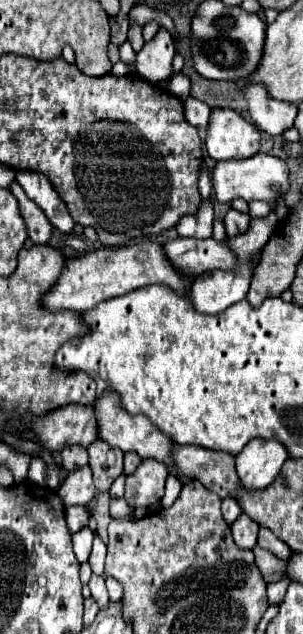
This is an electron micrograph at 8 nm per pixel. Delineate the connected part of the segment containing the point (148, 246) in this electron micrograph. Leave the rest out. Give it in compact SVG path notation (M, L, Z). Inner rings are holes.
M145 240L141 244L121 246L117 250L99 248L85 256L67 260L67 264L63 268L63 276L55 282L55 288L51 288L51 292L47 292L47 296L43 298L43 304L53 312L55 310L85 312L105 300L123 296L131 290L137 290L137 288L149 286L149 284L163 284L163 286L169 286L175 294L187 296L191 282L193 282L193 278L181 274L173 266L173 262L167 258L163 244Z

